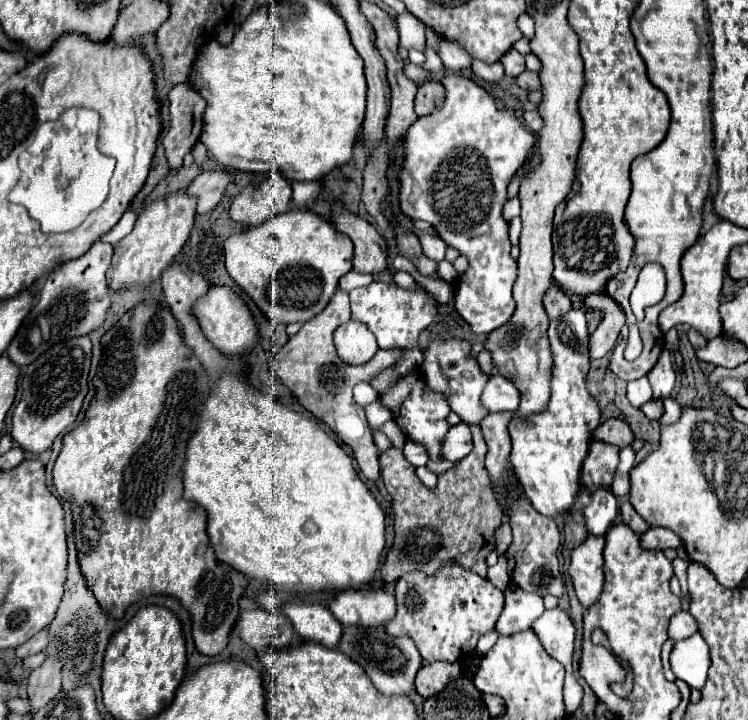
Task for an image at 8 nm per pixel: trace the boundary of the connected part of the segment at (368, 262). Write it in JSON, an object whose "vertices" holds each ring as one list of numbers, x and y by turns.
{"vertices":[[341,204,333,208,333,224,353,240,353,270,363,274,381,274,387,270,387,244,377,230,363,218,349,214]]}

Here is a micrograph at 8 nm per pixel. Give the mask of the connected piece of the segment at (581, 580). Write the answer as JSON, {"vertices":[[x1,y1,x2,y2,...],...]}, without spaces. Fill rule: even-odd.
{"vertices":[[589,536,581,546,573,550,569,574,583,608,591,608,603,592,605,574,603,574,603,536]]}

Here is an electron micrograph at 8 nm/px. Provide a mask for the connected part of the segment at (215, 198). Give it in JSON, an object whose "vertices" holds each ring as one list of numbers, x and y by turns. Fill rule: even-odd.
{"vertices":[[205,170,205,172,201,172,187,188,189,194,197,196,197,212,203,214,203,212,213,210,217,206,217,202,221,200,229,182,233,182,231,170]]}

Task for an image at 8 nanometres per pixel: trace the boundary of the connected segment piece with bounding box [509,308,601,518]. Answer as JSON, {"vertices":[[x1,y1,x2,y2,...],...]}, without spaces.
{"vertices":[[577,308,559,320,553,320,549,326,549,340,553,352,551,402,545,412,531,416,529,420,513,416,509,422,513,442,509,460,533,508,547,518,555,518,567,514,575,504,583,460,587,456,591,432,599,426,601,410,597,400,585,388,585,378,591,364,585,312]]}

